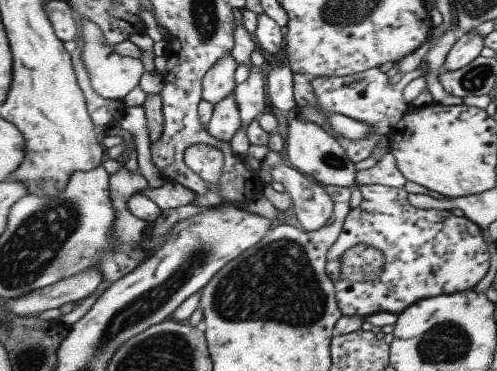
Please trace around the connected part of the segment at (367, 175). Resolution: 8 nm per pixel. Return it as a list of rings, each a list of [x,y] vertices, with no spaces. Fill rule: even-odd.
[[[390,153],[385,154],[375,166],[358,172],[358,185],[386,185],[402,188],[405,179],[401,177],[401,172],[397,169],[394,157]]]

